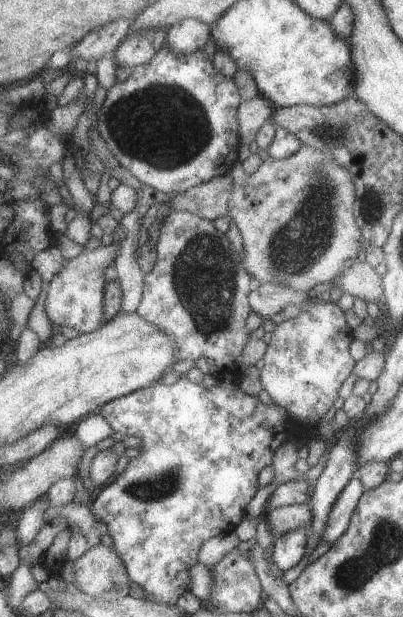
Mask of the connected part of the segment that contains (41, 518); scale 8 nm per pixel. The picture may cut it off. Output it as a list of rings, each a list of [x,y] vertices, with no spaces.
[[[44,496],[42,499],[33,502],[23,512],[19,513],[19,537],[21,538],[21,544],[23,546],[28,546],[28,544],[34,544],[36,542],[40,530],[47,523],[46,512],[48,512],[48,508],[50,507],[52,507],[50,499],[48,496]]]

